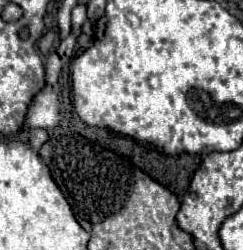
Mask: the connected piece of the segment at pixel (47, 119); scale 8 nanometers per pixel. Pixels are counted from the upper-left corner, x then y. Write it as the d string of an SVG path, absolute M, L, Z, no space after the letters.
M46 84L44 88L33 98L25 126L27 128L43 128L51 130L59 124L61 112L59 112L59 96L54 92L53 86Z

